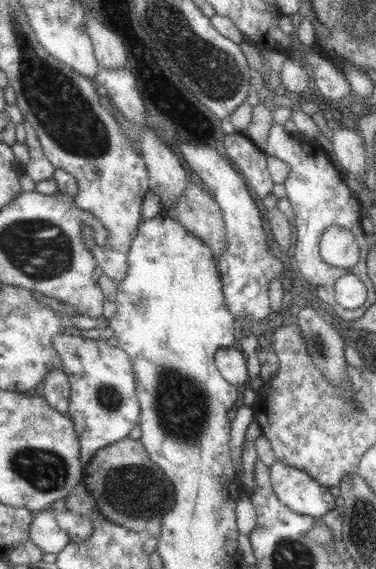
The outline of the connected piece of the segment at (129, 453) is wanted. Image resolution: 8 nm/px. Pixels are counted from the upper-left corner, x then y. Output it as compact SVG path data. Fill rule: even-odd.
M122 439L122 441L112 443L98 451L92 458L92 462L85 468L85 480L106 518L110 518L113 522L130 528L132 531L145 531L156 538L162 535L164 515L175 507L177 490L163 469L150 458L141 439Z

